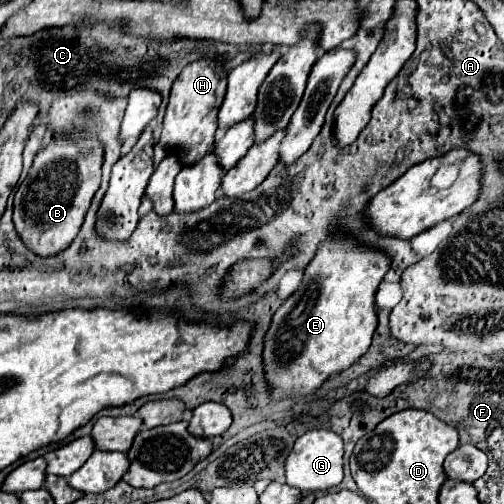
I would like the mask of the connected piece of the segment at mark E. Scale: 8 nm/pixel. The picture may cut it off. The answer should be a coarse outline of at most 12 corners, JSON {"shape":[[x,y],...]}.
{"shape":[[327,238],[273,314],[273,400],[315,394],[377,326],[389,258]]}

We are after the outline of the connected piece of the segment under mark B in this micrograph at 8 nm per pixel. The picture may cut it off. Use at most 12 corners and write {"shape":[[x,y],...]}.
{"shape":[[53,138],[13,200],[15,232],[51,258],[101,184],[97,140]]}

